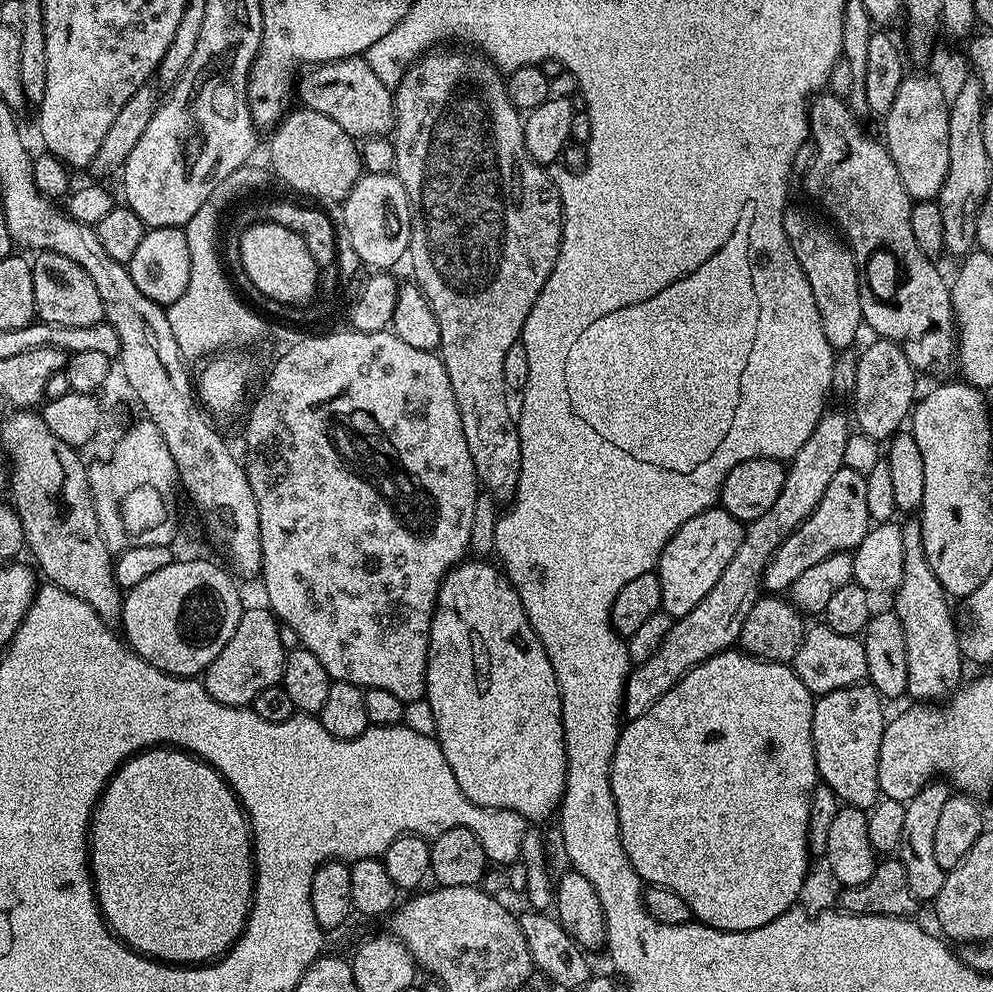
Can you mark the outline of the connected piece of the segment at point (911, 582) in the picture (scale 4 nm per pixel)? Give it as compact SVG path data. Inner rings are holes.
M916 518L905 519L902 524L903 571L901 584L894 591L896 617L902 622L902 634L906 634L906 670L908 671L909 697L916 702L940 702L952 695L961 687L960 671L966 667L966 661L960 650L961 633L956 633L956 620L952 617L950 597L945 592L942 582L938 582L934 570L930 570L930 562L926 558L926 550L922 546L922 530Z

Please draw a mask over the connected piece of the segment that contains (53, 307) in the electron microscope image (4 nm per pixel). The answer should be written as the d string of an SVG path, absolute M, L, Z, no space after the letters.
M41 252L31 261L32 278L34 280L34 302L37 317L45 324L61 324L62 326L94 326L104 320L102 298L98 298L98 290L94 290L94 282L90 282L90 274L82 270L70 258L62 258L62 254Z

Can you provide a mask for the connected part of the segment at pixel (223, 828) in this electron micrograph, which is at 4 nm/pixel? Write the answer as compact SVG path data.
M157 746L129 756L104 785L90 821L90 875L96 889L96 903L107 927L129 948L173 966L200 966L224 955L235 944L248 920L248 909L254 895L254 853L247 815L235 792L223 776L190 752L171 746Z

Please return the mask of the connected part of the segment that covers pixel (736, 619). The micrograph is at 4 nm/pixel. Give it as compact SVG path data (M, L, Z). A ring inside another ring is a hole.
M825 411L818 426L814 426L814 434L810 434L810 438L802 442L802 450L790 458L782 494L778 494L774 506L770 506L762 518L747 525L738 554L730 558L730 566L722 570L722 578L714 582L714 590L710 590L710 594L706 594L706 598L702 598L690 614L679 617L673 623L666 638L662 638L662 646L658 646L653 656L629 671L622 705L623 715L628 720L646 714L646 710L650 710L650 706L671 690L690 669L697 668L719 652L729 651L739 641L742 622L746 622L746 614L750 614L754 602L762 595L764 568L770 558L778 546L782 546L782 542L786 542L786 538L790 538L802 522L806 522L818 502L822 502L822 494L826 494L826 486L830 486L834 474L844 467L843 454L850 435L850 416L845 412Z

